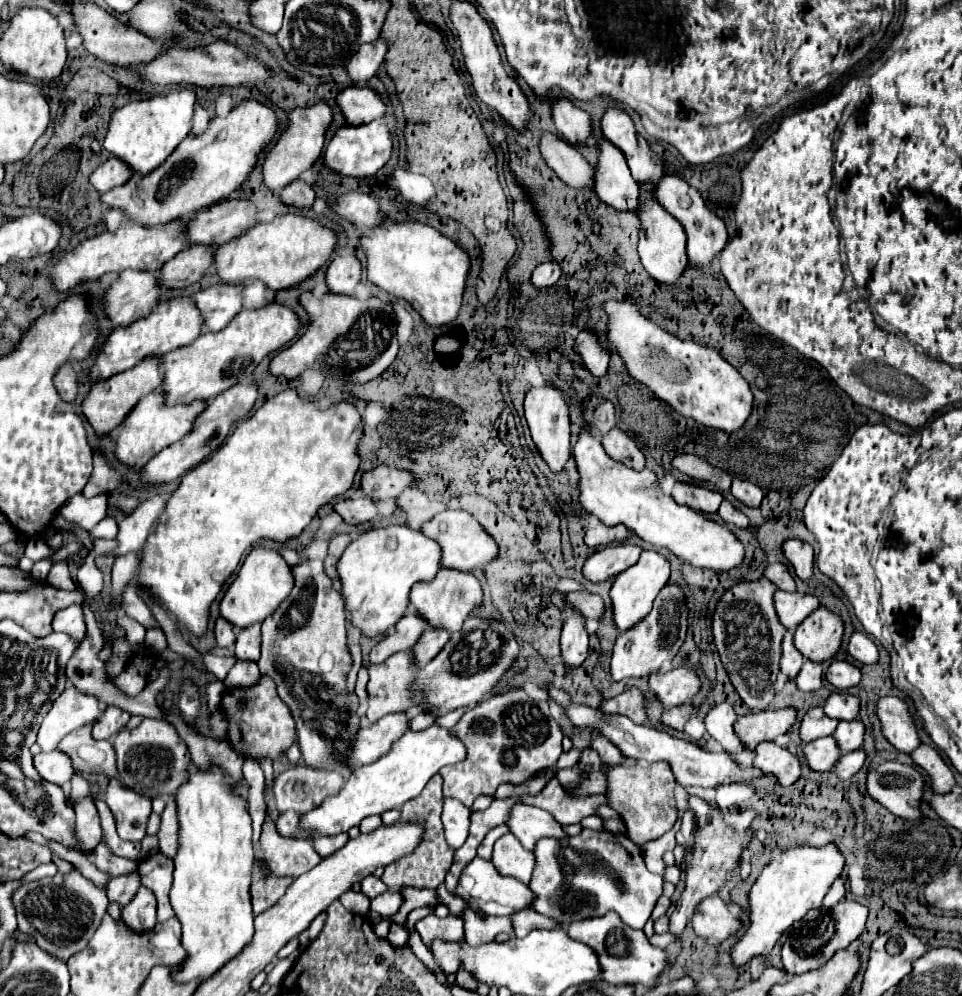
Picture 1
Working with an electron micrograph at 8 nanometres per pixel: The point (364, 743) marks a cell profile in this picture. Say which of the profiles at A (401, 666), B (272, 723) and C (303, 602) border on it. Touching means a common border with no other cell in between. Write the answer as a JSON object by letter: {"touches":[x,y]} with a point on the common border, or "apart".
{"A":{"touches":[388,714]},"B":"apart","C":{"touches":[353,737]}}

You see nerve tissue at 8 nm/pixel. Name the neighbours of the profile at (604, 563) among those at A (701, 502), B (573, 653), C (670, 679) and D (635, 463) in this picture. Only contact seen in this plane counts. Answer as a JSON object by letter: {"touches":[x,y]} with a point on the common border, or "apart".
{"A":"apart","B":"apart","C":"apart","D":"apart"}

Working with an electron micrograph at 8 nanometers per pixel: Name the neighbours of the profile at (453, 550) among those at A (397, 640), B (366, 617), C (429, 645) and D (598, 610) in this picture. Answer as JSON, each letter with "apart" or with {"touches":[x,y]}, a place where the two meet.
{"A":"apart","B":{"touches":[436,541]},"C":"apart","D":"apart"}

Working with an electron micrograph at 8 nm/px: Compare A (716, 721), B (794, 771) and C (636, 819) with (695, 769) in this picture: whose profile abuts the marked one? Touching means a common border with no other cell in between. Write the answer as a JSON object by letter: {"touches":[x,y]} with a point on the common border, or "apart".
{"A":{"touches":[728,752]},"B":{"touches":[759,769]},"C":{"touches":[657,761]}}

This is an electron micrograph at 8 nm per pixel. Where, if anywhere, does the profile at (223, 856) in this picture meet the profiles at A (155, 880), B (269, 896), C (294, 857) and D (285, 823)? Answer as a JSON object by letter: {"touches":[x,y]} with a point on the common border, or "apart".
{"A":{"touches":[171,887]},"B":{"touches":[251,895]},"C":{"touches":[255,856]},"D":"apart"}

